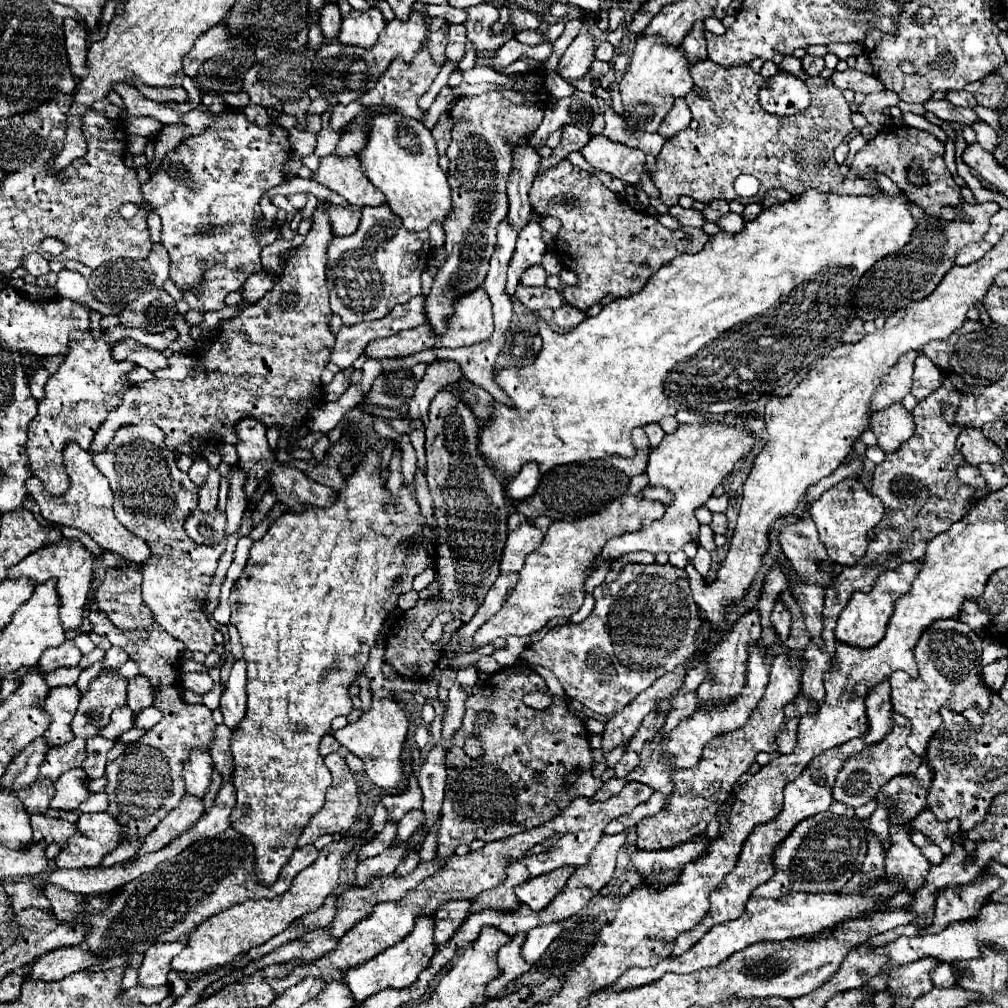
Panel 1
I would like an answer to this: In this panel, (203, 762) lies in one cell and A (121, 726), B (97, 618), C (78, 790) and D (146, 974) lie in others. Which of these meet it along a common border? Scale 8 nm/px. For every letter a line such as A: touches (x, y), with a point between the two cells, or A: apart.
A: apart
B: touches (185, 762)
C: apart
D: apart

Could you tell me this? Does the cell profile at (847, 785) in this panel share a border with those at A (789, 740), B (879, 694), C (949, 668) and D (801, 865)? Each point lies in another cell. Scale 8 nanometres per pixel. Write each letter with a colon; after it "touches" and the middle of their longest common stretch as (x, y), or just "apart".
A: apart
B: touches (886, 733)
C: touches (909, 734)
D: touches (845, 804)

